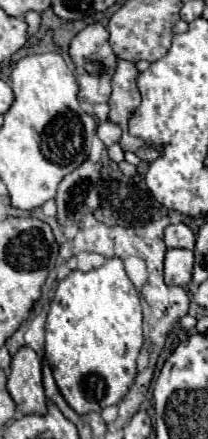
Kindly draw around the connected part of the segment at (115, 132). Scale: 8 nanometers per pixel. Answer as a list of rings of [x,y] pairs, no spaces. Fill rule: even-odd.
[[[105,120],[97,128],[97,136],[103,140],[105,146],[111,146],[113,142],[117,142],[121,138],[121,128],[119,128],[119,124],[115,124],[111,120]]]

